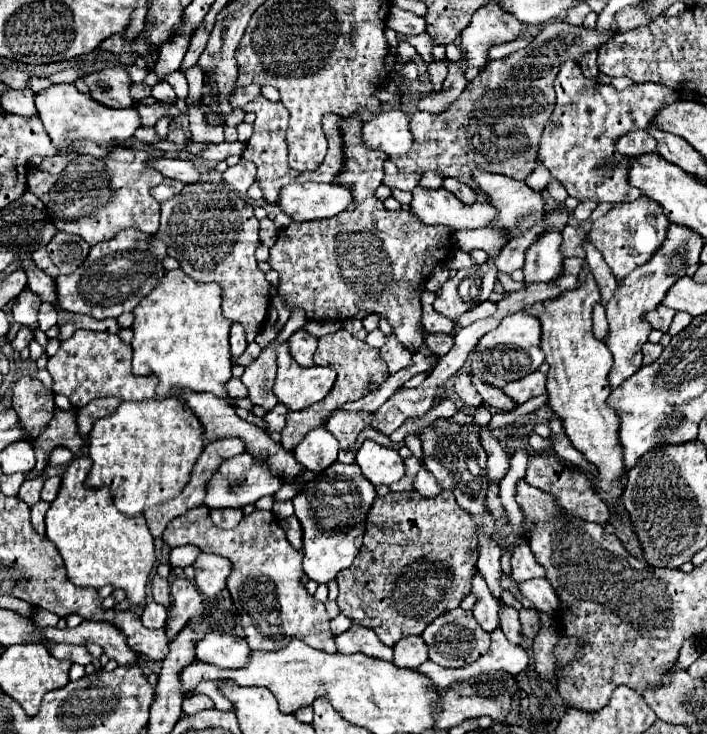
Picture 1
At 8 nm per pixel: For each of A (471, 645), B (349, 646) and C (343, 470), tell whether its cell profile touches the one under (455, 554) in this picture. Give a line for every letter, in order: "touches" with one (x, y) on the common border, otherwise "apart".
A: touches (438, 616)
B: touches (375, 633)
C: touches (362, 537)

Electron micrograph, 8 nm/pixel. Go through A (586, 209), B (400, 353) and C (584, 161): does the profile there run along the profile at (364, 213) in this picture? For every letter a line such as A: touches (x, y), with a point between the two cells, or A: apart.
A: apart
B: touches (402, 343)
C: apart

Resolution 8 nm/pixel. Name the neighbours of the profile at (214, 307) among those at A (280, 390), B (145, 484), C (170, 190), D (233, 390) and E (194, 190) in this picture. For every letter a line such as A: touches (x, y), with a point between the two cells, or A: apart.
A: apart
B: touches (164, 397)
C: apart
D: touches (226, 389)
E: touches (209, 282)

